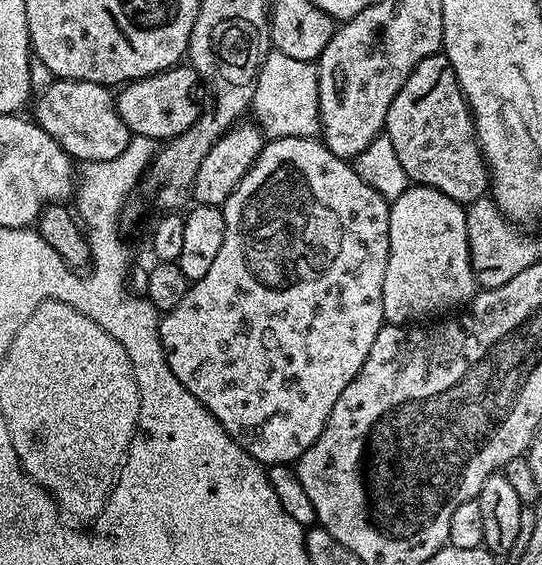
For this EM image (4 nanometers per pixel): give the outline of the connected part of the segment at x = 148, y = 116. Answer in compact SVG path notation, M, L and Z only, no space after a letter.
M190 66L166 68L152 76L130 81L118 89L115 108L132 134L166 142L185 134L201 111L200 101L195 101L195 88L200 87L199 75Z

